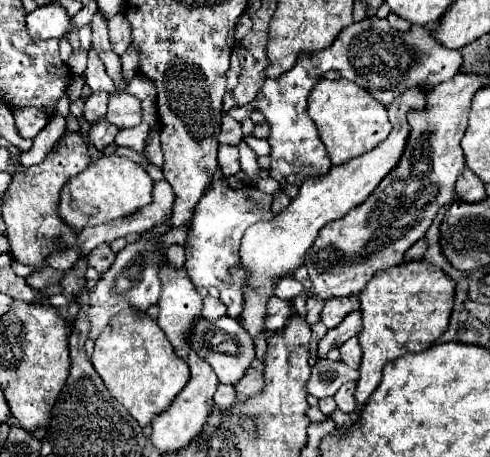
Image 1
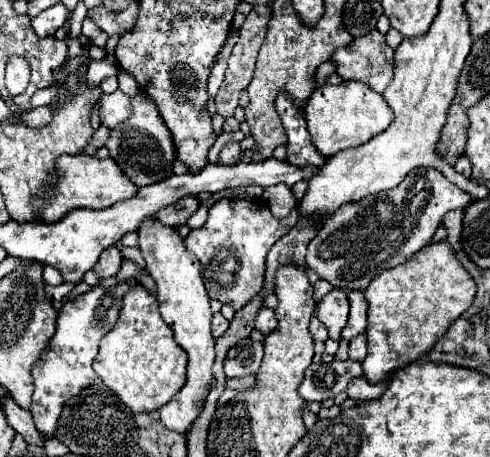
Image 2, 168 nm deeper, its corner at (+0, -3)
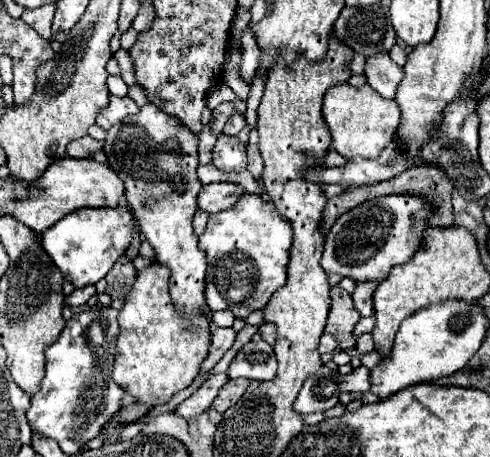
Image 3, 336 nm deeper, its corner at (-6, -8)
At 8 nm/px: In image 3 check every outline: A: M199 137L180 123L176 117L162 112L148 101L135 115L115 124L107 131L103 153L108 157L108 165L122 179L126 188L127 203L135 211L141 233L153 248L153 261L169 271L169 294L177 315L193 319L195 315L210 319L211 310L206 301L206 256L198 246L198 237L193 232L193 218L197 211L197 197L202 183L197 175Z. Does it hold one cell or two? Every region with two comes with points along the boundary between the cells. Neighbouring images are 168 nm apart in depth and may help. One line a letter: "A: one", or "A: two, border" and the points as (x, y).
A: one

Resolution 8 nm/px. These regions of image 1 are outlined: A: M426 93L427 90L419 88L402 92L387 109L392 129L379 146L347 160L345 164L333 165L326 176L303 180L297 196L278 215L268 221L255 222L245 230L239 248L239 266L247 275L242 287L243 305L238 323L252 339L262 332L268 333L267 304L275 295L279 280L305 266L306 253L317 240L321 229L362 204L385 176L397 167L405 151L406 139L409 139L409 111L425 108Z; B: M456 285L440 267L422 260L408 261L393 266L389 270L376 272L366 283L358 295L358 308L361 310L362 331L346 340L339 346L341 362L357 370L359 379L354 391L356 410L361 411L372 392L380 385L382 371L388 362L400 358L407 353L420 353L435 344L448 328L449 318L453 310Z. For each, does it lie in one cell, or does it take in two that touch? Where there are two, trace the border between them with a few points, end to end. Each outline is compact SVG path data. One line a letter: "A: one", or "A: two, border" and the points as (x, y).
A: one
B: two, border (357, 336), (361, 351), (358, 369)

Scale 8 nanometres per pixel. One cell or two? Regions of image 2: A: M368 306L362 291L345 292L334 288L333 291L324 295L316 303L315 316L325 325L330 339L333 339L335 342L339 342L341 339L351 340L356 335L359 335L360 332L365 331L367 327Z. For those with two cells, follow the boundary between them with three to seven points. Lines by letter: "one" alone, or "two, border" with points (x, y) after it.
A: two, border (347, 292), (348, 317), (342, 327), (341, 338)

